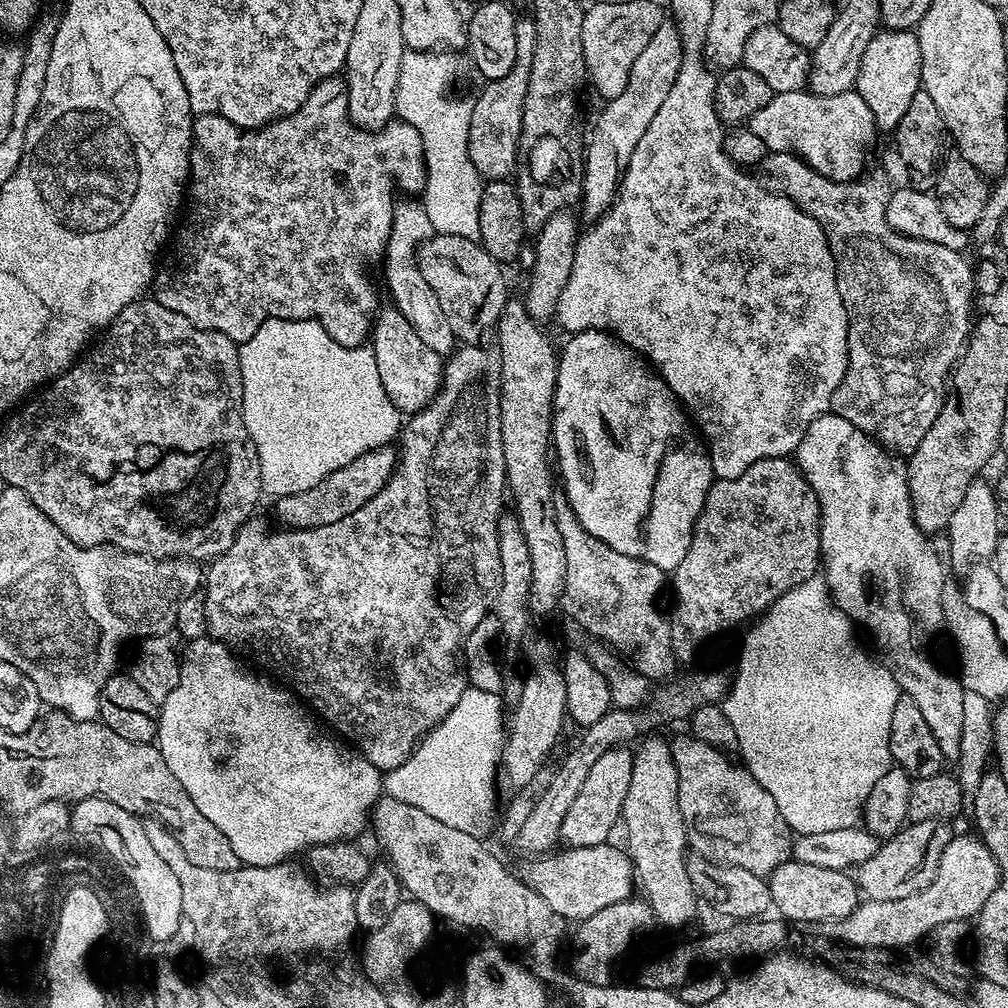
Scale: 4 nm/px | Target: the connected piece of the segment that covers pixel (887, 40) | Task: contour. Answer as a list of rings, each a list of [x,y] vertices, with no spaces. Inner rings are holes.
[[[880,30],[874,38],[870,38],[870,46],[866,46],[866,54],[862,54],[861,72],[854,91],[860,95],[862,102],[866,102],[866,106],[870,106],[870,114],[874,114],[874,122],[881,133],[895,133],[898,122],[902,122],[902,114],[910,110],[914,94],[922,88],[921,66],[922,54],[915,31]]]

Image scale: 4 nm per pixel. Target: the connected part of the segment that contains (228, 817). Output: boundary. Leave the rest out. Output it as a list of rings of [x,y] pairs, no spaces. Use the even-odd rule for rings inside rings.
[[[207,635],[197,640],[189,640],[183,645],[180,658],[180,681],[178,686],[174,686],[174,690],[170,690],[164,703],[159,705],[160,725],[157,726],[155,739],[166,766],[170,766],[170,774],[174,774],[174,778],[178,778],[178,782],[182,782],[182,790],[186,790],[186,794],[190,794],[190,798],[193,800],[194,806],[198,806],[199,812],[210,822],[214,822],[214,826],[218,826],[218,830],[222,830],[222,834],[226,834],[234,854],[238,854],[241,865],[250,868],[265,868],[283,864],[291,861],[293,859],[291,856],[295,852],[302,851],[301,853],[303,853],[320,844],[337,844],[340,841],[348,842],[356,838],[352,836],[358,835],[364,827],[365,829],[369,827],[372,808],[382,795],[380,769],[375,768],[363,752],[356,751],[355,748],[337,739],[335,735],[325,731],[318,723],[317,717],[287,687],[281,686],[271,679],[268,681],[263,680],[260,676],[255,676],[246,665],[239,664],[235,658],[237,659],[231,648],[225,644],[219,644],[217,640],[211,639]]]

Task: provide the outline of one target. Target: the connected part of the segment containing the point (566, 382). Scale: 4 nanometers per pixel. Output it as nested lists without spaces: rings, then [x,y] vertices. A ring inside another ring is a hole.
[[[577,332],[567,337],[564,349],[558,352],[558,363],[556,366],[556,393],[552,399],[552,443],[554,449],[554,464],[560,467],[560,480],[564,497],[574,510],[578,522],[594,534],[606,546],[618,550],[618,554],[630,554],[639,560],[650,562],[658,566],[664,573],[671,573],[672,569],[686,558],[686,550],[690,550],[690,538],[696,525],[698,514],[706,502],[706,494],[713,482],[712,460],[709,458],[701,437],[684,436],[690,428],[690,420],[686,415],[676,395],[668,389],[662,377],[656,375],[655,371],[642,359],[640,353],[621,344],[611,332]]]

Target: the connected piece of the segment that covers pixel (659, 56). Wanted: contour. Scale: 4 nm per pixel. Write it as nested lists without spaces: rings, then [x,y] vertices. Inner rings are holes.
[[[675,23],[660,24],[658,30],[654,30],[654,38],[650,38],[650,43],[642,49],[642,54],[638,54],[634,66],[630,66],[626,90],[622,90],[618,98],[603,105],[604,109],[588,136],[588,144],[586,140],[586,151],[583,153],[583,197],[578,208],[584,211],[588,222],[599,220],[615,202],[620,181],[630,166],[630,154],[634,154],[634,146],[638,146],[642,134],[646,134],[646,129],[654,114],[658,114],[666,94],[670,94],[670,86],[674,86],[674,78],[678,78],[682,60],[682,38]]]

